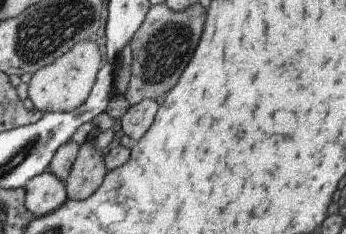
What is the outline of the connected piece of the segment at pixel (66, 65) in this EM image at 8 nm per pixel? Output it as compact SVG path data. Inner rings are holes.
M93 38L79 41L66 53L32 73L27 83L27 99L33 108L42 113L53 111L66 112L75 110L86 98L93 86L96 72L101 67L102 48Z

